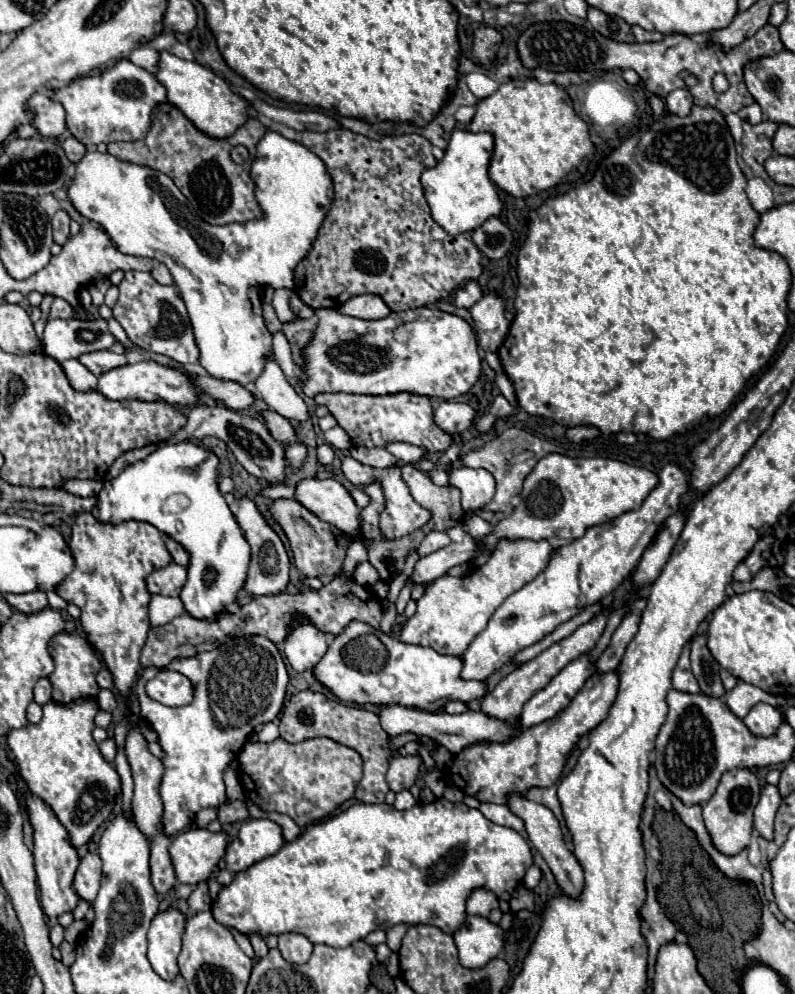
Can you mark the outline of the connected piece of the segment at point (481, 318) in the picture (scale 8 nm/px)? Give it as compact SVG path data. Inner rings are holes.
M486 294L470 308L470 314L480 348L498 352L510 328L510 322L504 318L504 300L500 300L496 294Z

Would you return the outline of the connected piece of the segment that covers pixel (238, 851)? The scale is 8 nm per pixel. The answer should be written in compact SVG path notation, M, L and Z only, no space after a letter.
M250 818L242 822L238 836L230 842L226 854L226 870L242 872L248 866L276 854L284 846L282 828L268 818Z

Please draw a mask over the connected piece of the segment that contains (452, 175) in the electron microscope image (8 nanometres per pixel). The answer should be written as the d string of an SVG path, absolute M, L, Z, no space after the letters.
M454 130L444 150L444 158L434 168L426 168L420 176L426 202L430 206L432 220L442 226L448 234L462 234L476 230L484 220L498 216L502 202L496 194L492 180L488 178L488 164L492 156L494 140L488 132L466 132Z

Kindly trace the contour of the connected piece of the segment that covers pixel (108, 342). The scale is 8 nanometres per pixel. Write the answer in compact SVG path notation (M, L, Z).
M104 318L98 320L50 320L44 328L46 354L58 362L78 358L88 352L108 350L116 344Z

